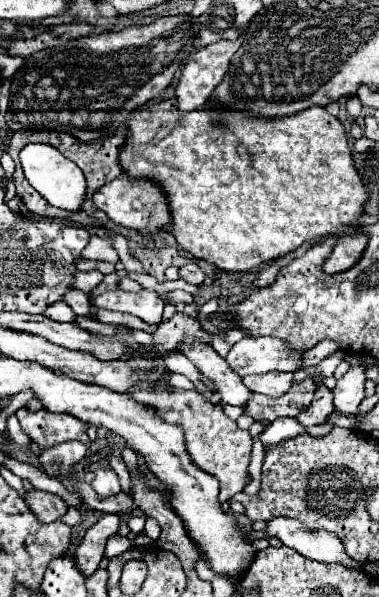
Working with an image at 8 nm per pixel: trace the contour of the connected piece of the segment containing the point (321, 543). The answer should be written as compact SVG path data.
M273 518L267 522L267 534L269 536L279 536L279 540L299 552L301 556L315 560L315 562L325 562L325 564L341 564L349 570L359 568L361 562L353 560L341 540L327 532L327 530L311 530L303 522L293 520L293 518Z

